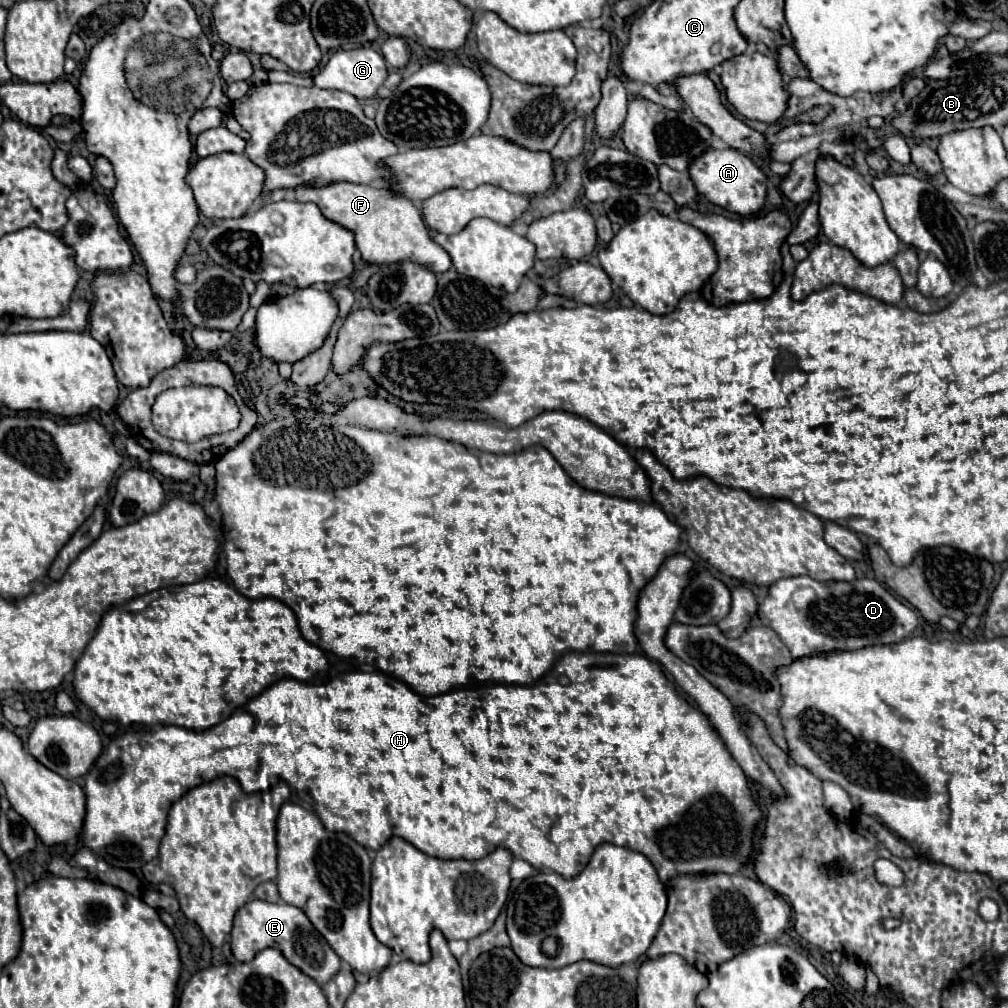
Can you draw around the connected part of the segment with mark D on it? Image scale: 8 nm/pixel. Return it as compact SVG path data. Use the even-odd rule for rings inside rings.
M793 576L777 580L767 598L757 610L761 624L773 628L785 642L793 658L801 658L813 652L831 650L857 650L871 644L891 644L905 640L919 626L917 614L889 594L877 580L857 578L853 582L817 582L809 576ZM799 586L811 586L817 594L807 612L797 610L791 604L791 592Z

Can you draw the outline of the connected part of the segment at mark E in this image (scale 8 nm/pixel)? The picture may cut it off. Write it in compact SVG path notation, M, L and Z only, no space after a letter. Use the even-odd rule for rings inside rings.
M255 898L243 908L239 908L239 912L235 914L235 924L231 930L231 952L239 962L251 962L255 954L265 948L279 948L293 966L297 966L317 984L325 984L339 972L339 956L333 952L327 940L313 928L303 910L291 904L271 904Z

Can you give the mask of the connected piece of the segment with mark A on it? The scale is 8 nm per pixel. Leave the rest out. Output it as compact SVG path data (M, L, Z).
M733 148L727 150L707 150L695 164L689 168L689 176L695 182L695 188L699 194L703 194L709 202L739 214L739 216L751 216L765 208L767 202L767 176L765 172L753 164L753 160Z

